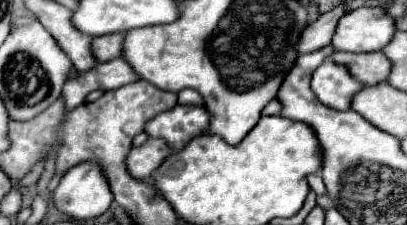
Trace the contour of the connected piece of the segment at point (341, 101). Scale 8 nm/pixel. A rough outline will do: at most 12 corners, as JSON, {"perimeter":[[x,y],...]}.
{"perimeter":[[325,60],[311,90],[325,106],[349,110],[363,88],[347,68]]}

